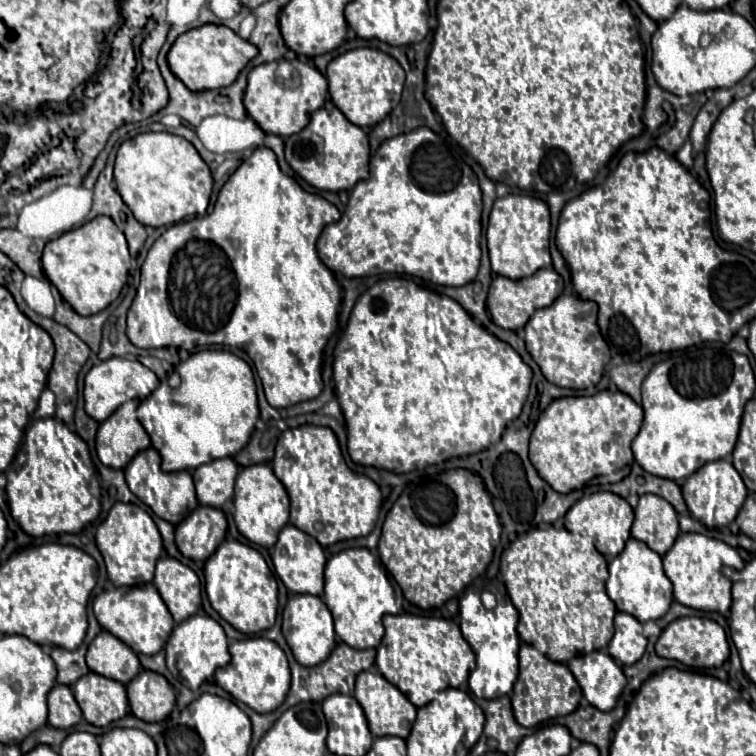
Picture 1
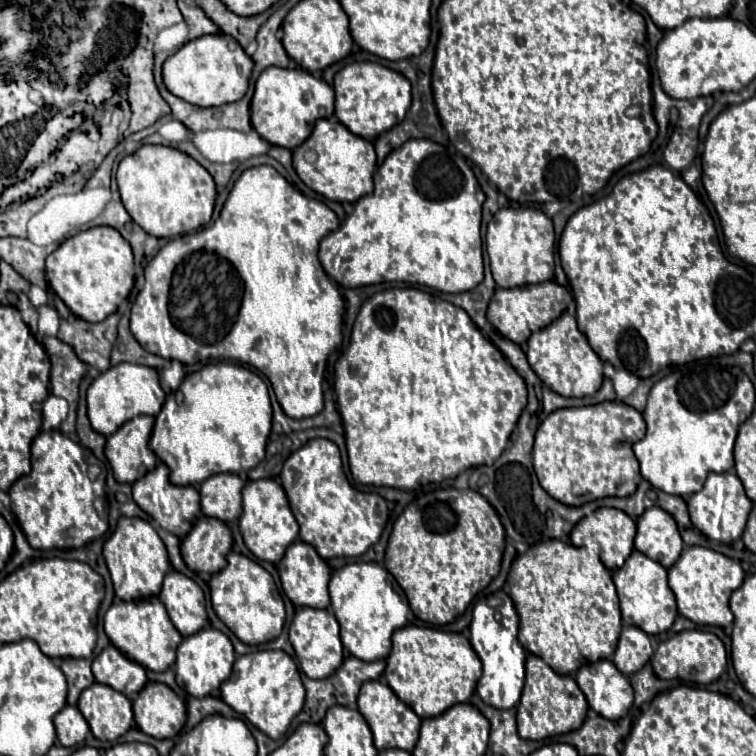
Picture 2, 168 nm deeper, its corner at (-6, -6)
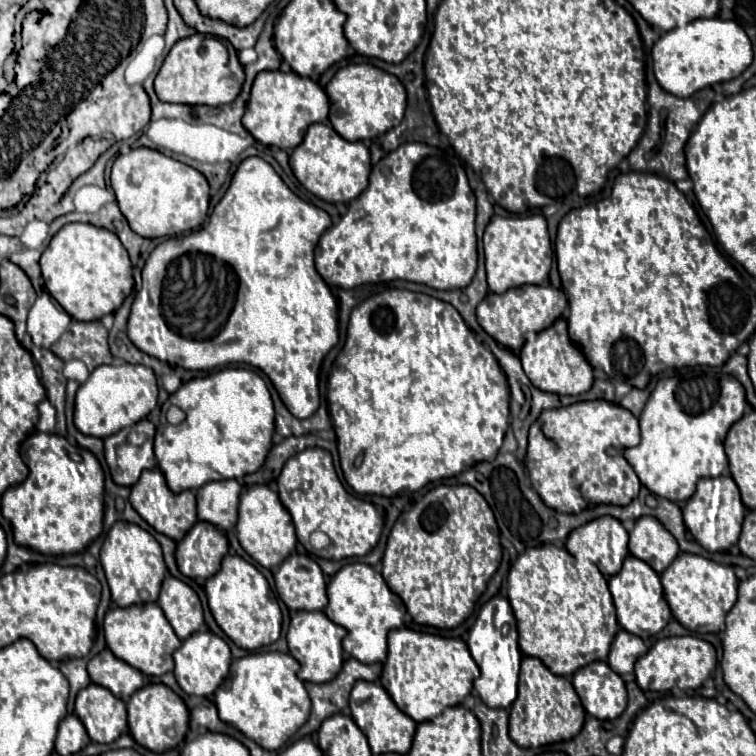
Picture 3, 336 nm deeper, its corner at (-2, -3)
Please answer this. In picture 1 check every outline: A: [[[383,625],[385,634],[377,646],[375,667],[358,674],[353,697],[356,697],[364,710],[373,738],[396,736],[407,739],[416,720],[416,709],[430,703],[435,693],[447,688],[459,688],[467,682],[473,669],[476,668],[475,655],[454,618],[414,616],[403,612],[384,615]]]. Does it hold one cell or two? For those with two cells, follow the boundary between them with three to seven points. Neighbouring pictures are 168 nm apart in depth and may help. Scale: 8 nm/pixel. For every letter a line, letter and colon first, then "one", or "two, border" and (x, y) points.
A: two, border (373, 668), (381, 673), (416, 708)

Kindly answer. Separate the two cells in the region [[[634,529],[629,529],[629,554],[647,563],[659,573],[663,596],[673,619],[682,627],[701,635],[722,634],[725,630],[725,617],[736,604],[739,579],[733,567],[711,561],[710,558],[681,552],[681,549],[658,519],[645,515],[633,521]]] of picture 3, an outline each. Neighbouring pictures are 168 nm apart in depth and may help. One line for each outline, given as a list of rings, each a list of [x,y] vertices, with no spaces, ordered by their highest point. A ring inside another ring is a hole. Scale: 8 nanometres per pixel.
[[[641,516],[632,524],[634,529],[629,529],[629,554],[650,565],[660,575],[681,553],[676,539],[658,519],[651,516]]]
[[[679,553],[674,562],[660,574],[664,600],[668,603],[673,619],[682,627],[701,635],[722,634],[725,630],[725,617],[736,604],[739,579],[733,567],[711,561],[710,558]]]

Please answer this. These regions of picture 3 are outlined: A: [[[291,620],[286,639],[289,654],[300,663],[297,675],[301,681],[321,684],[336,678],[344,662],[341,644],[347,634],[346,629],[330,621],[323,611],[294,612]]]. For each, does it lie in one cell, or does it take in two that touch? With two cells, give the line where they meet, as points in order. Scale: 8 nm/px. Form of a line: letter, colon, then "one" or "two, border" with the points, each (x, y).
A: one

